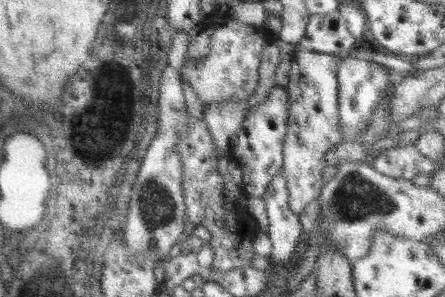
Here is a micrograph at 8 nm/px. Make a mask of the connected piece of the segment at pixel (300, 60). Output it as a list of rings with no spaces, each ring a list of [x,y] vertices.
[[[299,50],[290,64],[289,81],[284,88],[289,96],[287,134],[283,144],[283,176],[289,193],[288,202],[294,214],[300,214],[311,202],[319,198],[322,191],[324,155],[335,144],[344,141],[341,128],[337,125],[338,83],[337,68],[340,59],[325,52]]]

